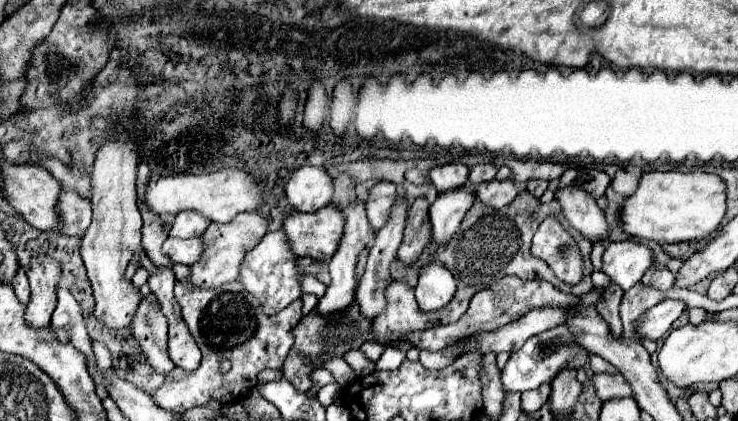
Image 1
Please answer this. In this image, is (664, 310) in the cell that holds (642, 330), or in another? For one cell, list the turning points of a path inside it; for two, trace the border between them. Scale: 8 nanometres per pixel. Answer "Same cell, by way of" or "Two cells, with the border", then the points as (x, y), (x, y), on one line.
Same cell, by way of (655, 320)

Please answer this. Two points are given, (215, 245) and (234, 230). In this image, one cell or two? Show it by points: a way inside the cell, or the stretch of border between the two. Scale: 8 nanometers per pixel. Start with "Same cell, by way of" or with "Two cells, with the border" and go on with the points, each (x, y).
Same cell, by way of (221, 244)

